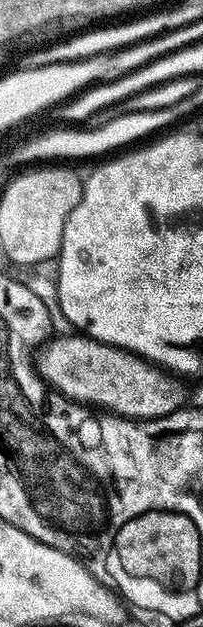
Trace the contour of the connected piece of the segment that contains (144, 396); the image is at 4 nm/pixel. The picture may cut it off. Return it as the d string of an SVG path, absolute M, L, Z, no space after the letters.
M71 332L68 338L55 338L43 351L37 354L37 373L52 391L64 394L64 399L75 404L82 404L88 408L96 408L112 416L131 418L141 422L148 422L150 418L167 418L174 410L180 409L187 398L187 394L173 382L160 367L150 363L138 354L131 354L116 346L98 342L96 338L89 338L79 332Z

